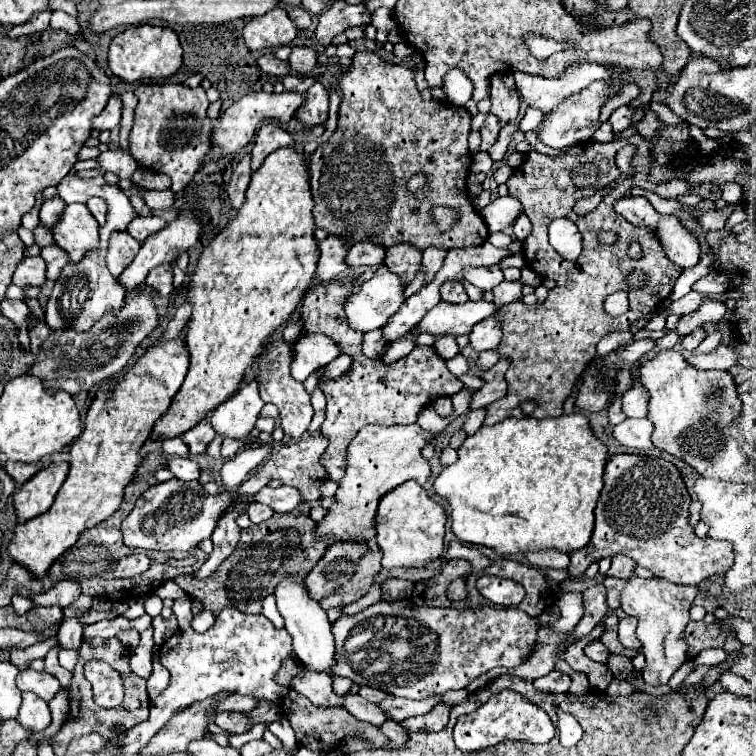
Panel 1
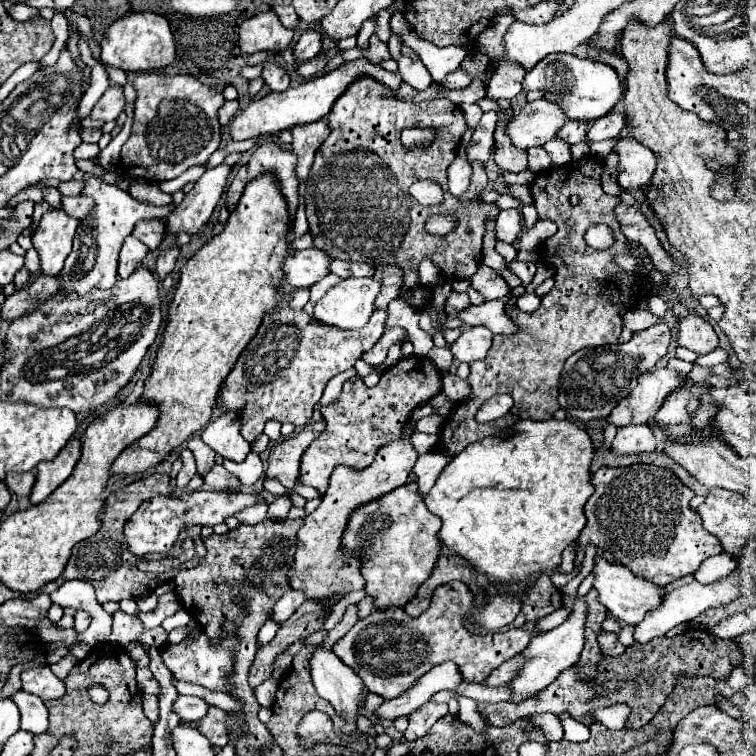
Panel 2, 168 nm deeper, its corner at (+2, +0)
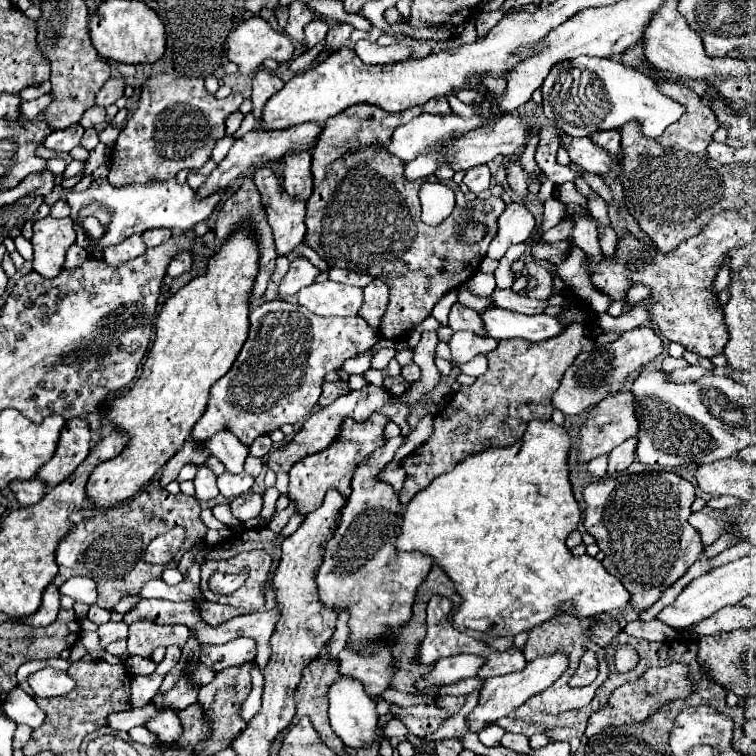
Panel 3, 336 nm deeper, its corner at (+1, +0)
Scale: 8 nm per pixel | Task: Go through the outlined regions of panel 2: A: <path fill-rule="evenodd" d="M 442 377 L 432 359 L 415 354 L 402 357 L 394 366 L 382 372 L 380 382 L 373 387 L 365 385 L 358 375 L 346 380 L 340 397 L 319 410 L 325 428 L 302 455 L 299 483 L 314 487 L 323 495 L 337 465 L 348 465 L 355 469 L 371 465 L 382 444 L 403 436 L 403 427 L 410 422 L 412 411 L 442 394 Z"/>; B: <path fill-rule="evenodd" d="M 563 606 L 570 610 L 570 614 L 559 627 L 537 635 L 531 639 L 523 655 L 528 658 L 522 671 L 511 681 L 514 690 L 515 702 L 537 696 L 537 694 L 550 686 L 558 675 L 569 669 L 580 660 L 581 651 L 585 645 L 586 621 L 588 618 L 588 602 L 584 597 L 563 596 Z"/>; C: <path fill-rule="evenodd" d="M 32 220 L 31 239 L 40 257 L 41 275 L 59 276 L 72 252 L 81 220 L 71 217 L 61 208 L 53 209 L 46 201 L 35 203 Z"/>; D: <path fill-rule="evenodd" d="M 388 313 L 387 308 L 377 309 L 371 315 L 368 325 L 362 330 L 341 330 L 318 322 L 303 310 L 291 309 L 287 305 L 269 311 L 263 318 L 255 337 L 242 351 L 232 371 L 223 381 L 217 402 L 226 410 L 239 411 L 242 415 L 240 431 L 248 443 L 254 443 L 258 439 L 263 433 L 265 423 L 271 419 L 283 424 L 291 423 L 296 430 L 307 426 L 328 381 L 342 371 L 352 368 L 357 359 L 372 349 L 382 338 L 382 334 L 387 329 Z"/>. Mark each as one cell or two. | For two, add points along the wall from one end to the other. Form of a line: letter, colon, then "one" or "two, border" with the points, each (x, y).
A: one
B: one
C: two, border (53, 209), (48, 210), (38, 220), (33, 234)
D: one

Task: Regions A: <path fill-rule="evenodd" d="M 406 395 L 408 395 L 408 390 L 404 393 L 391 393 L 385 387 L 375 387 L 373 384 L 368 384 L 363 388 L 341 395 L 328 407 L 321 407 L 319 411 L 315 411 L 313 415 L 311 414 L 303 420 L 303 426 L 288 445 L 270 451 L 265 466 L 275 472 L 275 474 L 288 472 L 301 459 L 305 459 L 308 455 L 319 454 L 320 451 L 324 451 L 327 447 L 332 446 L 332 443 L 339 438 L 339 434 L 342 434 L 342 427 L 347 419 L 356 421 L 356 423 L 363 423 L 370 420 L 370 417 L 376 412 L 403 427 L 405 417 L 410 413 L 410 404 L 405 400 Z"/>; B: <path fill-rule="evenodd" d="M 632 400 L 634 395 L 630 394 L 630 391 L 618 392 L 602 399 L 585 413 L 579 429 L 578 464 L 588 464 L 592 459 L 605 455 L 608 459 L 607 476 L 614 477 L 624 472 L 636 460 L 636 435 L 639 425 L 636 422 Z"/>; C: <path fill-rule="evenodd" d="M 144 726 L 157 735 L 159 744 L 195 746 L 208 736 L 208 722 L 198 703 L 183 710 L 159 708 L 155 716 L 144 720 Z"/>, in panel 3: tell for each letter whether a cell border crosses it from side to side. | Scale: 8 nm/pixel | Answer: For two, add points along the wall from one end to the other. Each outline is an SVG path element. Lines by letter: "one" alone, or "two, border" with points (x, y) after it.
A: one
B: two, border (635, 437), (626, 438), (615, 446), (607, 456)
C: two, border (176, 711), (181, 729), (176, 741), (178, 744)

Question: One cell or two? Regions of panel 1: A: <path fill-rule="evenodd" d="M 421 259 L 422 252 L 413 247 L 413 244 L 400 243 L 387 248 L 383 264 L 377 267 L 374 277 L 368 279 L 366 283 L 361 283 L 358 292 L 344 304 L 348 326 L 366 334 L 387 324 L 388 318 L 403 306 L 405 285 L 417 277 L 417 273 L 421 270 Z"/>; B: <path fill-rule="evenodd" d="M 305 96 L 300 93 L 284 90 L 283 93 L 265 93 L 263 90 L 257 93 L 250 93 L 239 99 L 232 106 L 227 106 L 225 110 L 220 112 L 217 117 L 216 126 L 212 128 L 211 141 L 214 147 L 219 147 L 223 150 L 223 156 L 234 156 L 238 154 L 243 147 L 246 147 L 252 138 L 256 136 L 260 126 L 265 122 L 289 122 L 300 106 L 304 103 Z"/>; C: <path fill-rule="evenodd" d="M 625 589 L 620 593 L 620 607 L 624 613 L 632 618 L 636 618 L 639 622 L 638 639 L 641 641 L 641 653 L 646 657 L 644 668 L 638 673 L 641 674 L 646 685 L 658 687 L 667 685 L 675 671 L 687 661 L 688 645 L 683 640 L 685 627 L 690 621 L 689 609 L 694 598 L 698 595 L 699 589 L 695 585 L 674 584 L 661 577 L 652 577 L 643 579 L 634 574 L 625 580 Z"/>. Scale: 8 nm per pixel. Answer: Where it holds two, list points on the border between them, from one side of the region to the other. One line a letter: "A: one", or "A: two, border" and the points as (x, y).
A: two, border (383, 263), (399, 277), (404, 286)
B: one
C: one

